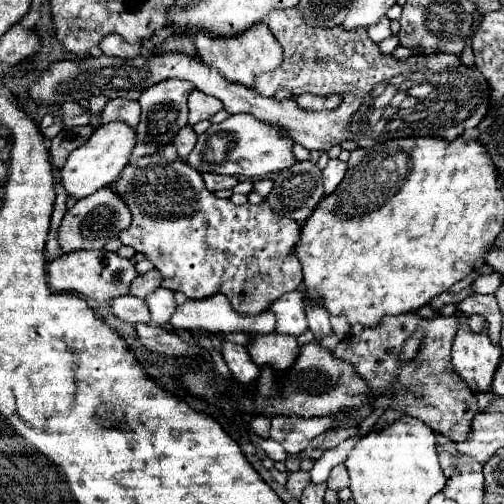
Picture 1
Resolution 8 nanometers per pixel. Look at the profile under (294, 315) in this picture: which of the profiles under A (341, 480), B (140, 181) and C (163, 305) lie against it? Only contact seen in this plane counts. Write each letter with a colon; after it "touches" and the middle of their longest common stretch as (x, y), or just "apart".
A: apart
B: touches (283, 294)
C: apart

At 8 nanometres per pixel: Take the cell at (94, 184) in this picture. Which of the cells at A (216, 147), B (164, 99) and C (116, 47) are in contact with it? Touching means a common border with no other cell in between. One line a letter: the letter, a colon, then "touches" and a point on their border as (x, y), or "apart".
A: apart
B: touches (134, 145)
C: apart

